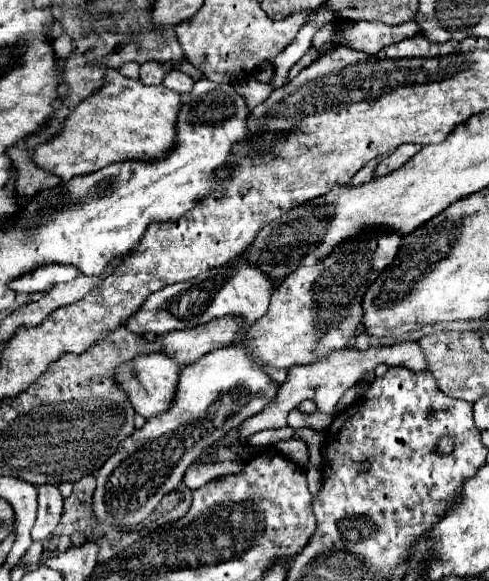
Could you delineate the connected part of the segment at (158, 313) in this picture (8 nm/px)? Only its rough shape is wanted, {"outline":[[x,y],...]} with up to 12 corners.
{"outline":[[237,257],[159,289],[125,321],[139,335],[267,313],[273,283]]}

